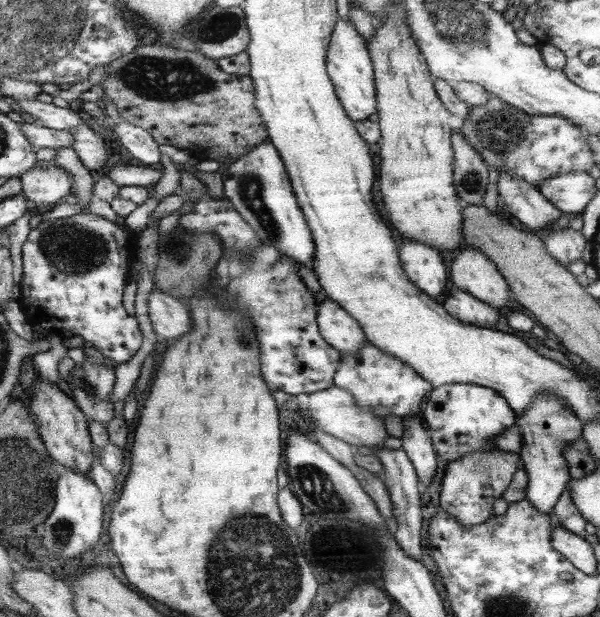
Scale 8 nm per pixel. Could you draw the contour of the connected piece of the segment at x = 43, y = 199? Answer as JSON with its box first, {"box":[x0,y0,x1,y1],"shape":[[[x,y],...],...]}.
{"box":[19,158,74,209],"shape":[[[54,158],[40,160],[26,173],[19,176],[21,194],[33,209],[50,209],[71,194],[74,178]]]}

